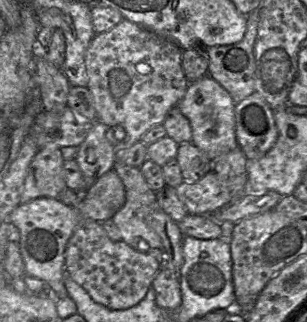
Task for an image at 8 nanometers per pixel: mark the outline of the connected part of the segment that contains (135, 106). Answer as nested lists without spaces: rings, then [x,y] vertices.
[[[128,19],[103,33],[97,33],[86,52],[87,88],[92,94],[96,120],[106,126],[106,137],[114,149],[132,146],[157,124],[163,124],[169,110],[186,94],[189,81],[182,68],[183,51],[174,41]]]

